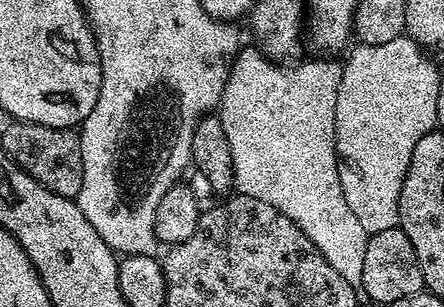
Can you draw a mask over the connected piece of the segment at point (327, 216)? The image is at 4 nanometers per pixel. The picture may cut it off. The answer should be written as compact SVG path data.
M243 47L230 67L228 82L220 105L220 119L224 134L228 134L228 146L232 146L234 188L248 198L260 198L268 206L276 206L320 250L322 257L355 290L361 289L364 274L364 250L367 233L360 226L356 214L348 210L344 202L344 190L340 190L338 151L336 150L336 98L342 81L342 64L337 59L308 60L295 68L281 68L257 47Z

